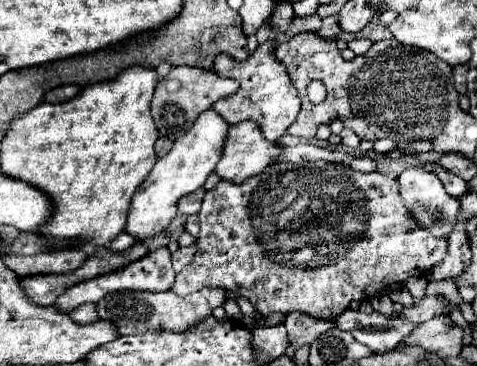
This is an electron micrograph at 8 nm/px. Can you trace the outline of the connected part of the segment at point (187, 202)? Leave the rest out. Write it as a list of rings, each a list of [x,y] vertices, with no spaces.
[[[199,188],[199,190],[195,190],[195,192],[187,194],[187,196],[183,196],[183,198],[177,202],[177,210],[179,210],[179,214],[185,214],[185,216],[189,216],[189,214],[197,214],[199,208],[201,208],[201,200],[203,200],[203,196],[205,196],[205,190],[203,190],[203,188]]]

